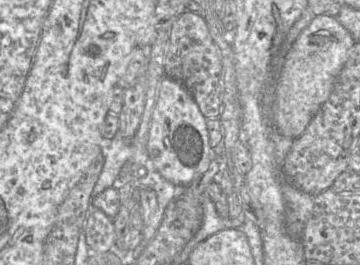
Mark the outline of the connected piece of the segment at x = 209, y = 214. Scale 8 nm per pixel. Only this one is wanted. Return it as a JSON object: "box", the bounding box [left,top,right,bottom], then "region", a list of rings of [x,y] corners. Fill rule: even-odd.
{"box":[194,193,245,245],"region":[[[205,193],[200,195],[199,202],[201,204],[203,218],[202,224],[194,236],[196,245],[223,229],[238,228],[245,223],[245,217],[221,217],[216,211],[213,202]]]}

